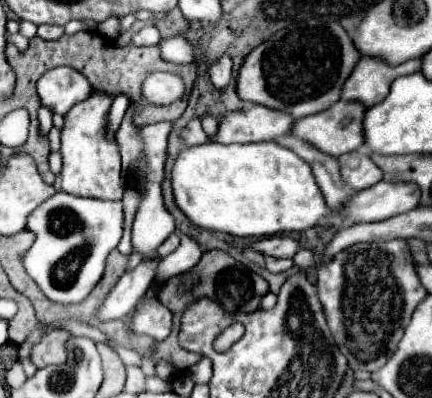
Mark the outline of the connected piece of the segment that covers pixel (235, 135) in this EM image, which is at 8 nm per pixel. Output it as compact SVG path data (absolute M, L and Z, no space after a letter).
M250 104L242 110L228 112L220 124L218 132L210 138L212 142L264 142L276 140L290 132L294 120L280 110L272 110L260 104Z

